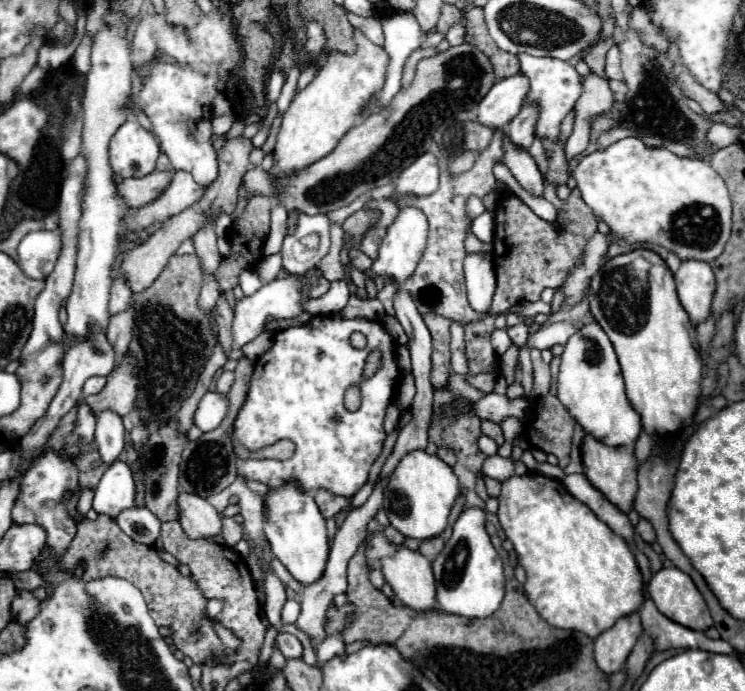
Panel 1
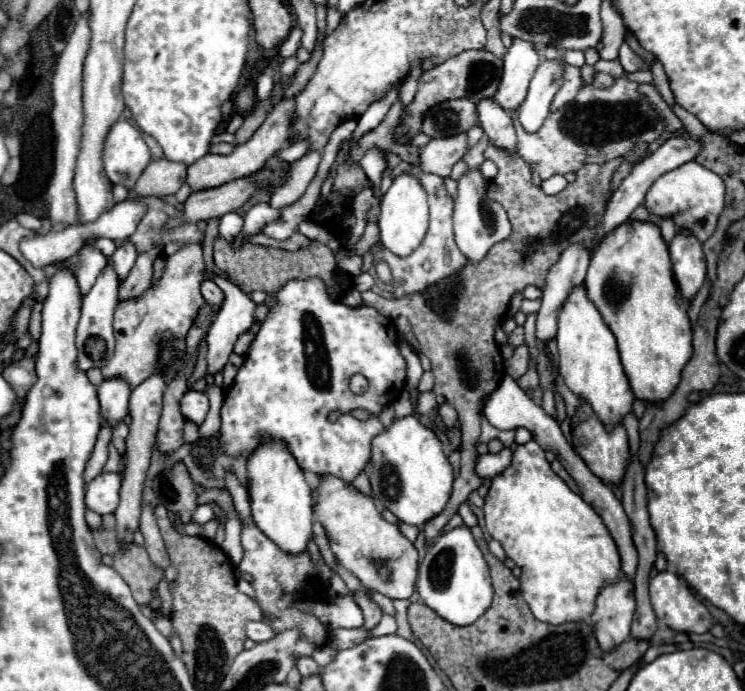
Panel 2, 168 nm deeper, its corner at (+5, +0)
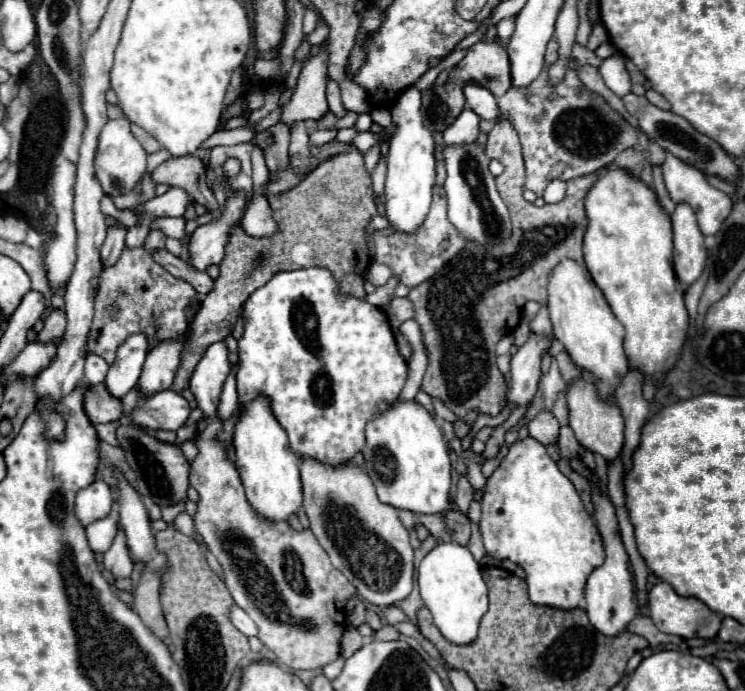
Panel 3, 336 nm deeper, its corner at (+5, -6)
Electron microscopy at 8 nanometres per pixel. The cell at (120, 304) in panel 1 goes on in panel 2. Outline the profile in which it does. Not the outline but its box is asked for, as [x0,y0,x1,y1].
[109,242,137,282]

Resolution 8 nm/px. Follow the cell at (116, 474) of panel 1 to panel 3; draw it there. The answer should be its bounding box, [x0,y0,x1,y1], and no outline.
[75,480,113,526]

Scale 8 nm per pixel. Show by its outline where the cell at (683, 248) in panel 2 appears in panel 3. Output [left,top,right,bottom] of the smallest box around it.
[673,202,707,286]

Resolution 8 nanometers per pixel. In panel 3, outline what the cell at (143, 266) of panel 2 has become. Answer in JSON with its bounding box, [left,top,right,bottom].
[145,230,167,254]

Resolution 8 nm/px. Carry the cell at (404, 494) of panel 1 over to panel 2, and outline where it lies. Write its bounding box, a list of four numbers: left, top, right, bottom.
[371,416,453,526]

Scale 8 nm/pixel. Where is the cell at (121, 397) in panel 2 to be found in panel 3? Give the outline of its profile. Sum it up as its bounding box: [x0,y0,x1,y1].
[105,332,149,398]

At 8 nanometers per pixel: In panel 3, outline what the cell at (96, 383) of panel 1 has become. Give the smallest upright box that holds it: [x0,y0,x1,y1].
[85,354,109,384]

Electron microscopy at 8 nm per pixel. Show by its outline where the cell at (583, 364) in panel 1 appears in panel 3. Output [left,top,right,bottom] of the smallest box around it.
[549,258,629,398]

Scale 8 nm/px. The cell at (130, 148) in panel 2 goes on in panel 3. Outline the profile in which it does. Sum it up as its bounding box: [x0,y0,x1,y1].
[95,116,147,196]

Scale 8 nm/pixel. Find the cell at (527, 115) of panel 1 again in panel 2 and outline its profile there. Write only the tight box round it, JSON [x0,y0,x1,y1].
[517,60,563,134]

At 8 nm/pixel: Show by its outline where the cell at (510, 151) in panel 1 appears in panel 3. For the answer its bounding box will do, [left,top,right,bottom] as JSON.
[463,82,501,120]

